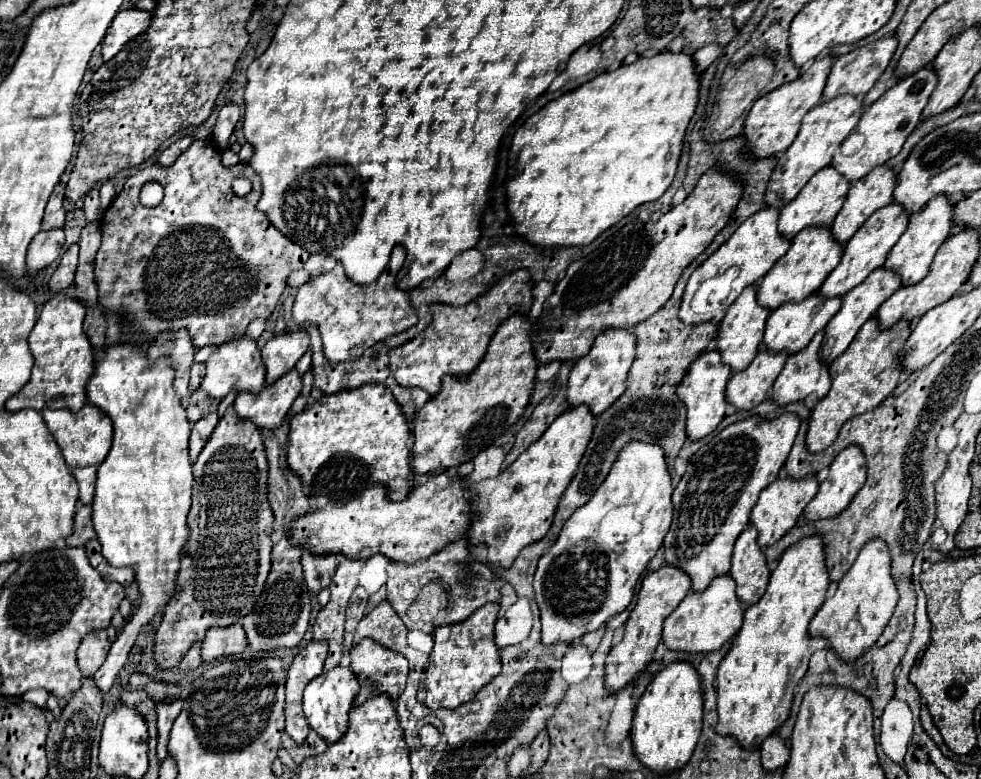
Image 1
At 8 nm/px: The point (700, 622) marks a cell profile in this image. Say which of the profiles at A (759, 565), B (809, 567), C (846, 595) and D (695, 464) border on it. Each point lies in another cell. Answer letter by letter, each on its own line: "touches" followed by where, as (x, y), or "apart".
A: touches (735, 591)
B: touches (741, 624)
C: apart
D: touches (710, 584)

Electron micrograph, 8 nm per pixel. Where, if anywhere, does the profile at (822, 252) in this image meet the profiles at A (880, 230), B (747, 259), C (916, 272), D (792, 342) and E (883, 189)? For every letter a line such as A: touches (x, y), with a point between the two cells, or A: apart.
A: touches (832, 269)
B: touches (775, 263)
C: apart
D: touches (793, 302)
E: touches (833, 237)

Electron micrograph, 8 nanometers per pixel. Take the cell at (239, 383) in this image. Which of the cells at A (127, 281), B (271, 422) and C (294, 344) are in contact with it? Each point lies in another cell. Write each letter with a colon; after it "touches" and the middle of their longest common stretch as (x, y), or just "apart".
A: touches (230, 338)
B: touches (253, 391)
C: touches (264, 366)

